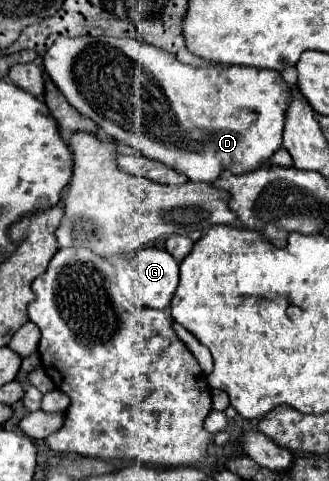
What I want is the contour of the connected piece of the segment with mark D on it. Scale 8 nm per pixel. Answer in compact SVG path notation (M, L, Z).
M60 36L56 38L56 42L52 44L52 48L46 52L44 56L44 70L48 72L48 76L52 78L52 82L58 86L58 90L68 98L68 102L84 116L92 118L108 136L112 136L116 142L122 144L130 144L134 146L140 154L144 154L146 158L158 160L182 174L186 174L192 182L200 180L200 182L208 182L212 184L218 174L226 168L232 174L244 174L250 170L260 168L262 164L266 164L270 160L270 156L282 146L282 132L284 132L284 118L286 118L286 108L292 100L288 84L282 80L282 76L276 70L256 70L252 66L212 66L212 68L192 68L188 64L176 62L176 58L172 58L172 54L156 48L156 46L148 46L142 44L134 38L108 38L108 36L100 36L100 38L92 38L92 36L78 36L78 38L66 38Z

